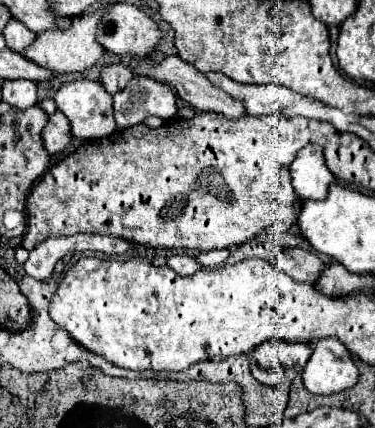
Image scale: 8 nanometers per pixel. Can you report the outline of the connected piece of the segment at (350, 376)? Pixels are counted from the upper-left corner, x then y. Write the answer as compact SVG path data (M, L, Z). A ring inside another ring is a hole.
M315 340L311 348L313 354L303 368L303 384L311 394L335 394L355 386L357 366L339 342Z

